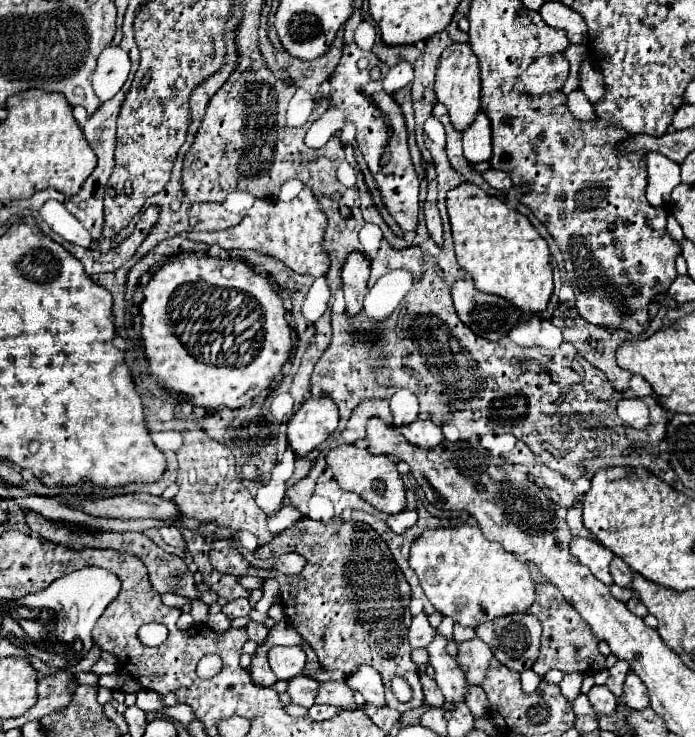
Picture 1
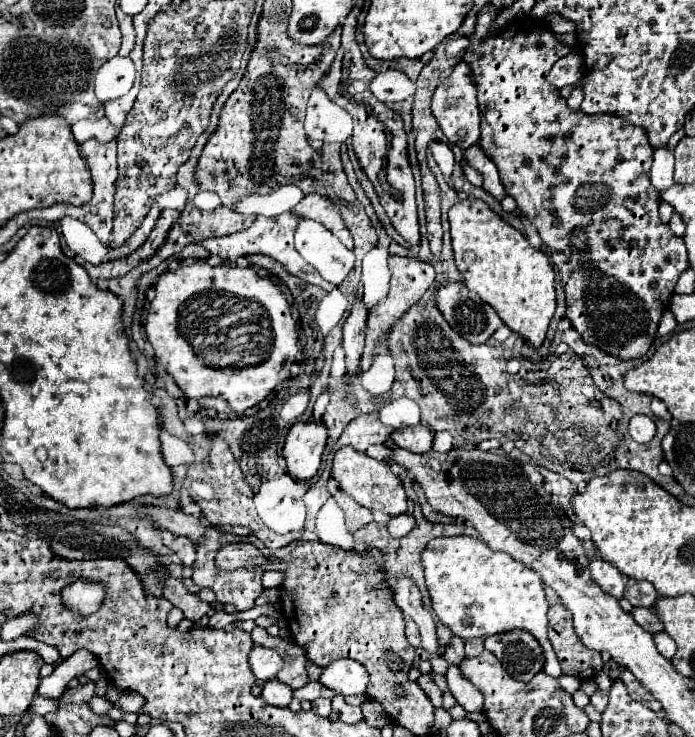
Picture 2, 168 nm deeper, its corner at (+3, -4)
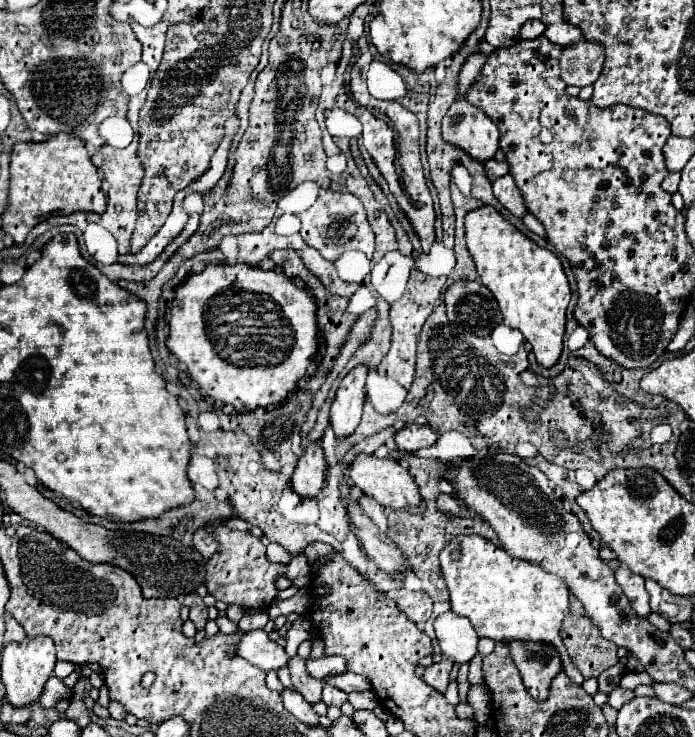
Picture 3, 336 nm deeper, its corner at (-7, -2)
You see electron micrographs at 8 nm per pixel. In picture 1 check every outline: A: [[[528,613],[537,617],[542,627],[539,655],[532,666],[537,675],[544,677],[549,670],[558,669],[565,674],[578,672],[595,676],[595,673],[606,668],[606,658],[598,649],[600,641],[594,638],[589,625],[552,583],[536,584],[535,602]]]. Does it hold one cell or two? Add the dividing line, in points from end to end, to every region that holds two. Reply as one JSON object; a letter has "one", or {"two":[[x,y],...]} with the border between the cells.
{"A":"one"}

